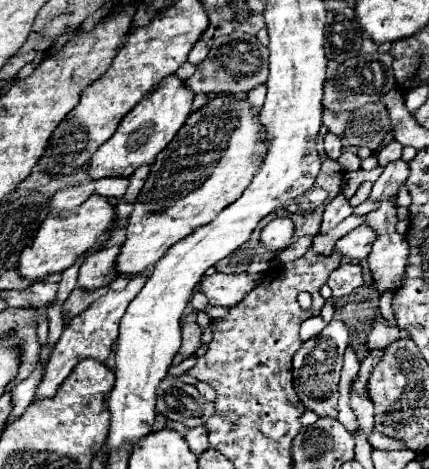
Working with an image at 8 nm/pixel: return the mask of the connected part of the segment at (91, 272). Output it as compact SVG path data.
M108 248L100 250L98 254L92 254L84 260L78 272L78 286L82 286L86 292L94 292L98 288L104 288L110 284L110 280L118 274L116 272L116 256L120 254L120 248Z

